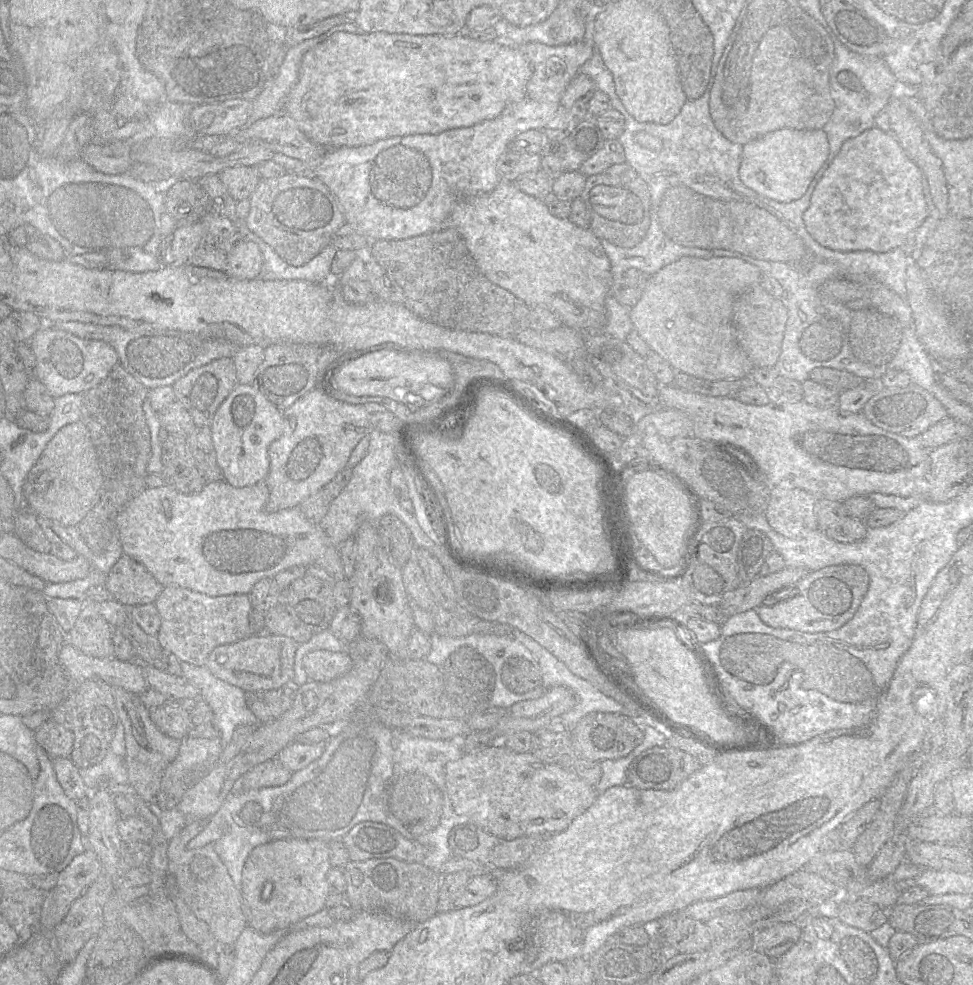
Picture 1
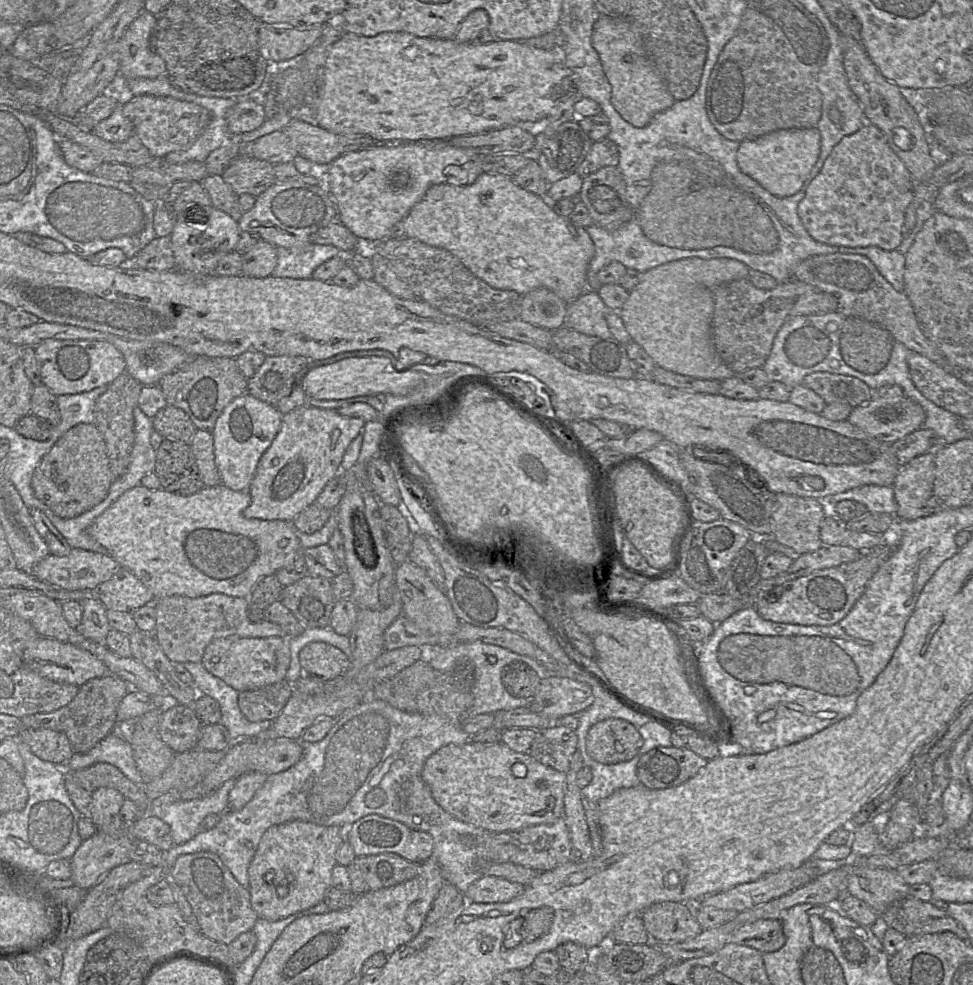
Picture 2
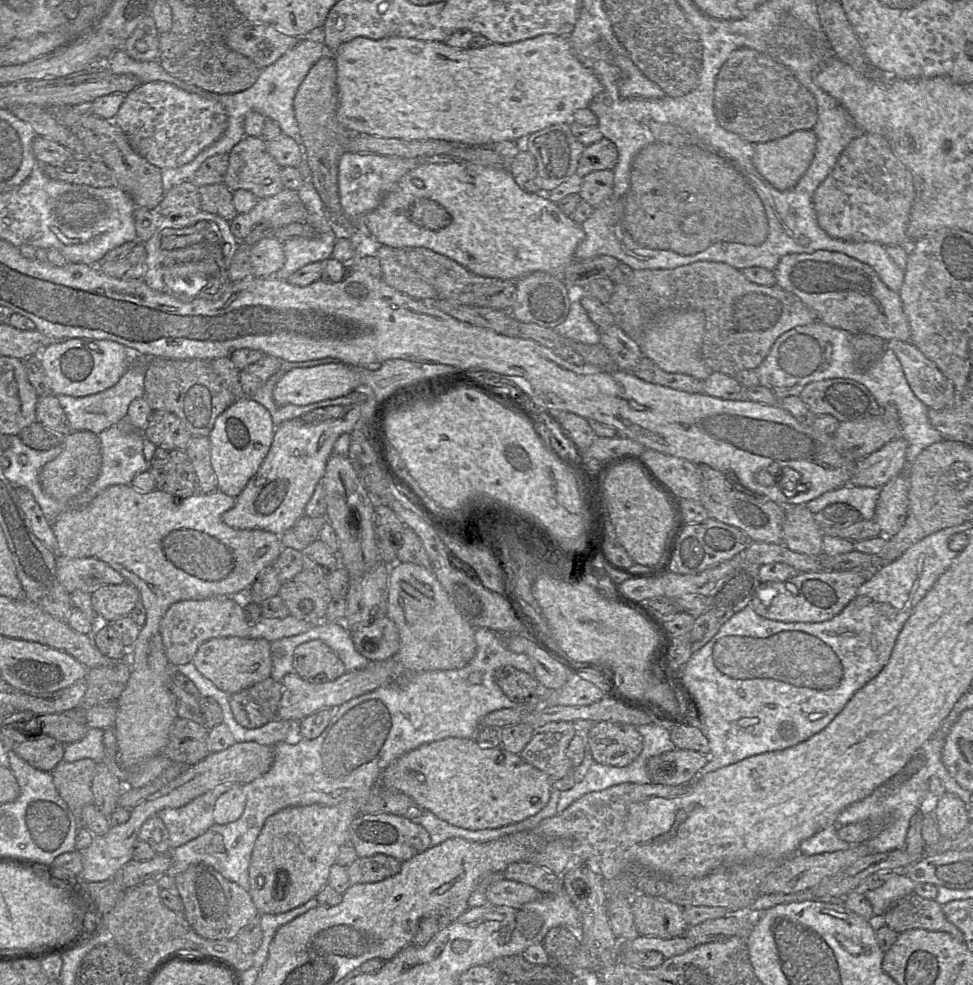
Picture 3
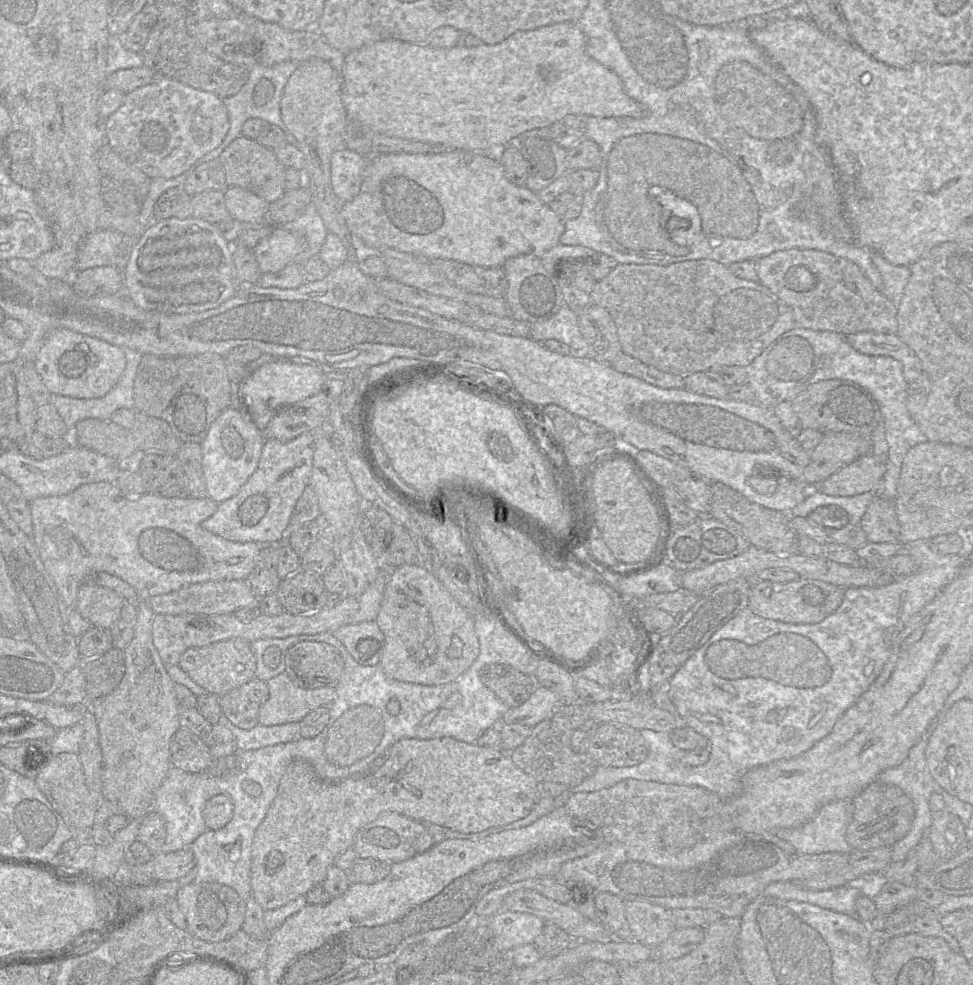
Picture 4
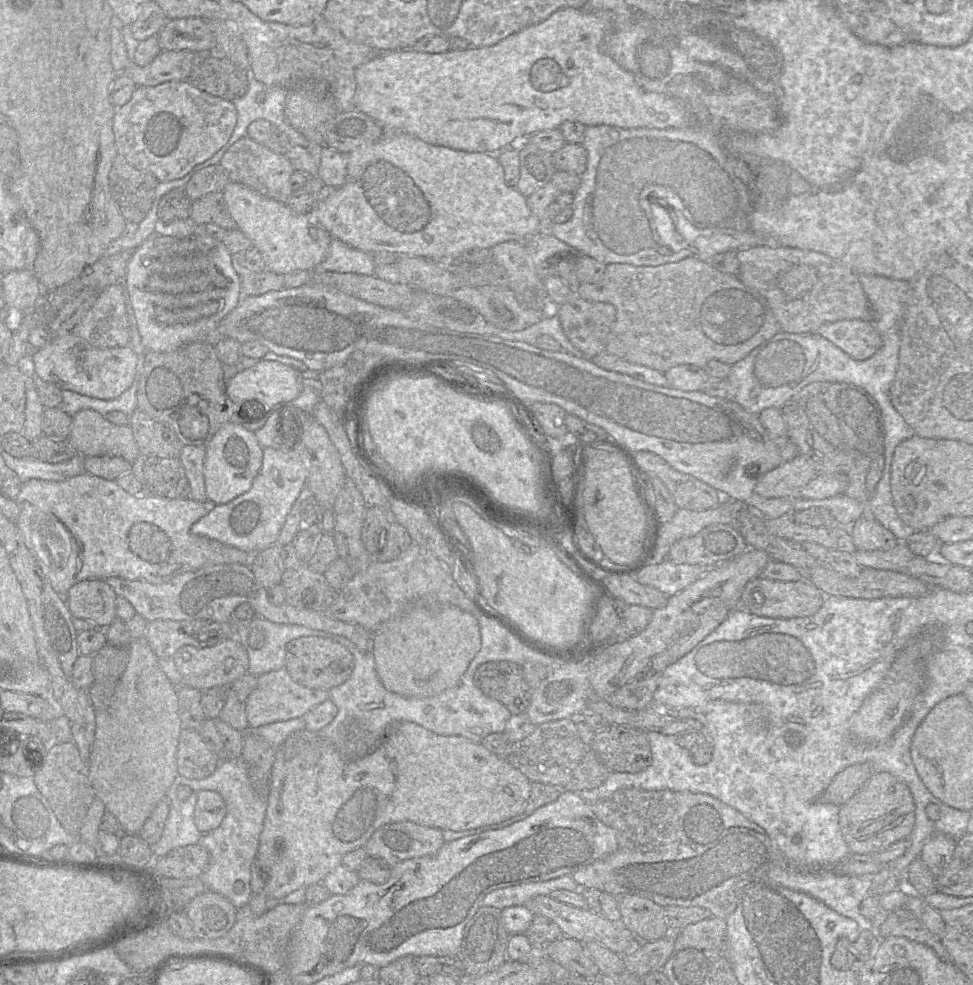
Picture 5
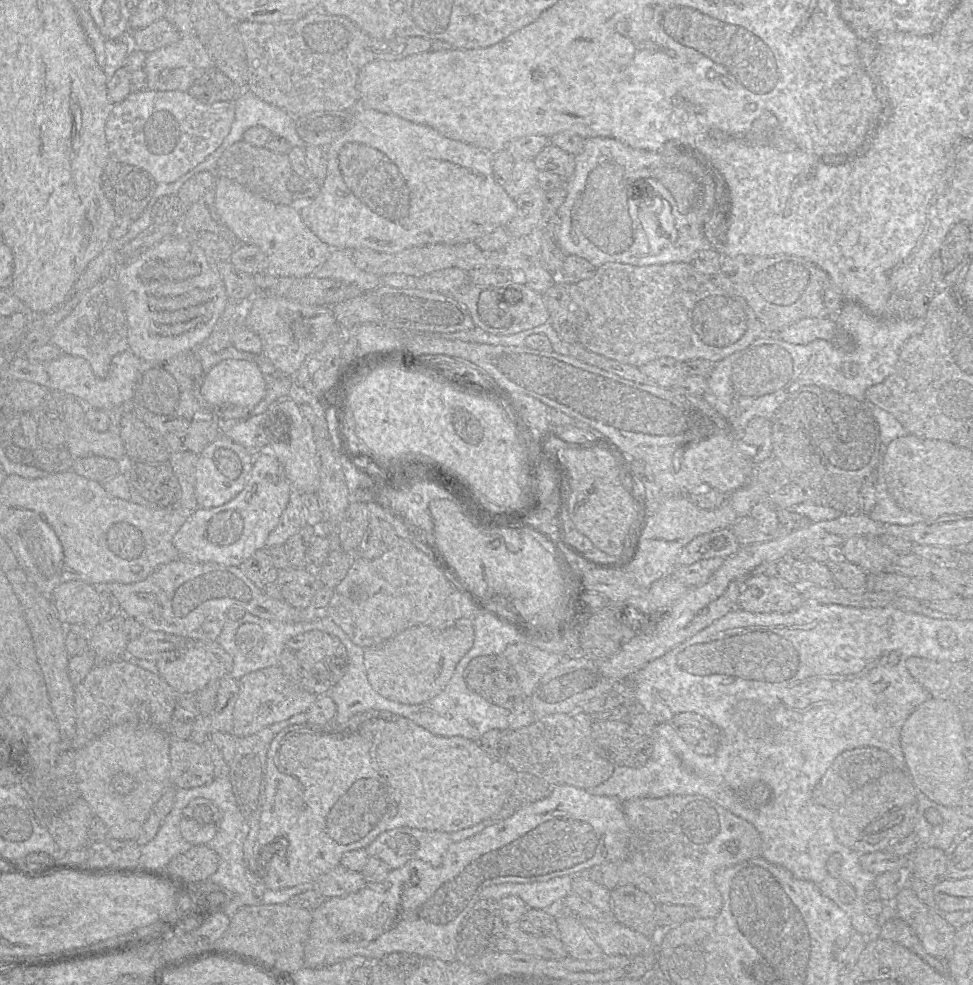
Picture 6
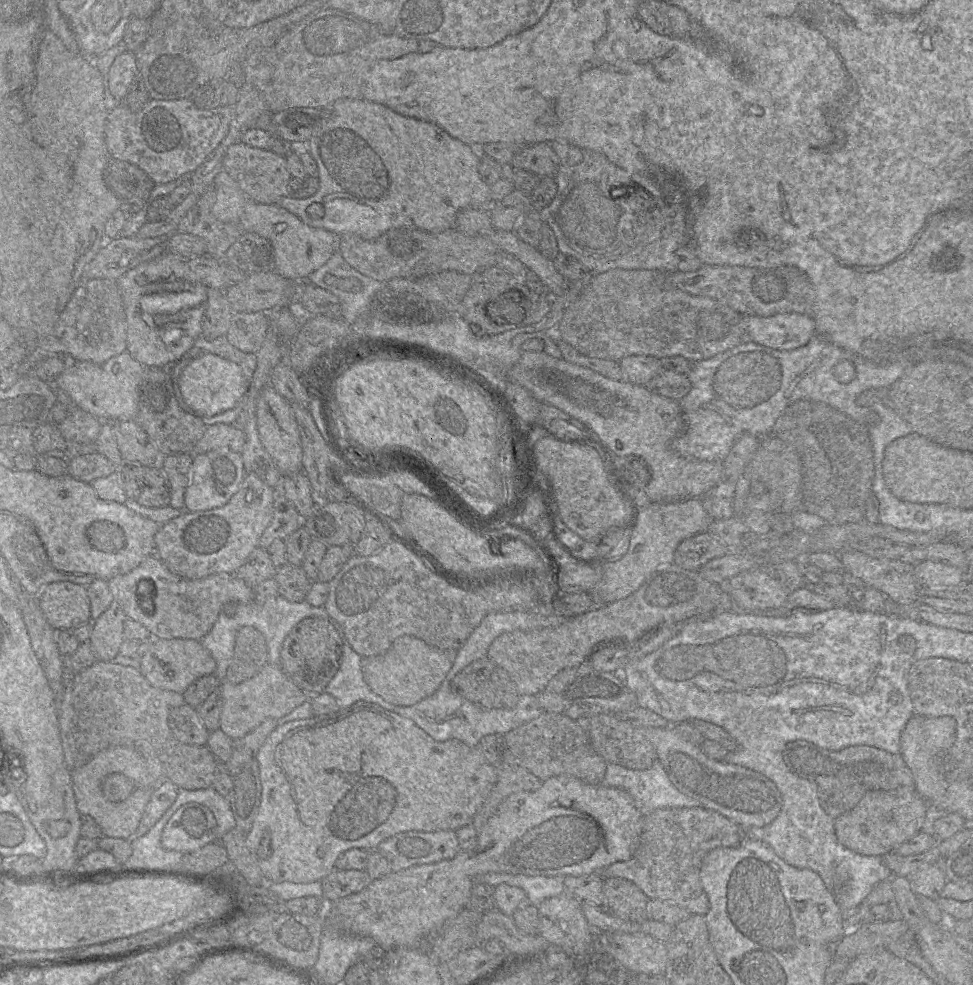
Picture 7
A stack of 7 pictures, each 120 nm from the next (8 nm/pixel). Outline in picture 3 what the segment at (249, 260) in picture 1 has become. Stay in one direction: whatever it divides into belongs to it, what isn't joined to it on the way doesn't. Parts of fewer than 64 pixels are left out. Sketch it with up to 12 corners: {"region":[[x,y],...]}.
{"region":[[263,237],[251,246],[255,277],[274,277],[285,263],[284,243]]}

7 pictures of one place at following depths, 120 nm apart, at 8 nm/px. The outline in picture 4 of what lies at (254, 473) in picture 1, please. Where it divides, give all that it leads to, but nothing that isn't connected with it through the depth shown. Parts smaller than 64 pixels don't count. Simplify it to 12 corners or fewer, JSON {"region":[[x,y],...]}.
{"region":[[225,409],[200,443],[207,497],[237,495],[257,469],[264,432]]}

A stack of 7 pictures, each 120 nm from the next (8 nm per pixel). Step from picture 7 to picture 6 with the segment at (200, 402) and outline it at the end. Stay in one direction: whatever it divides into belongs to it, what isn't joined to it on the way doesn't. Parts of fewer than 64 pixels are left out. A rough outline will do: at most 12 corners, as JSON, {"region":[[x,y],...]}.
{"region":[[226,359],[203,377],[213,407],[250,411],[267,384],[253,361]]}

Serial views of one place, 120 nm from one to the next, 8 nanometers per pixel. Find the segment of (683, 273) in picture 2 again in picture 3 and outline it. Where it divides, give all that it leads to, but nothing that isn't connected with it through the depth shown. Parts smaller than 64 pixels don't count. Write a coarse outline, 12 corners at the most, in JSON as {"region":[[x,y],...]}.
{"region":[[661,314],[639,347],[668,373],[706,380],[705,315]]}

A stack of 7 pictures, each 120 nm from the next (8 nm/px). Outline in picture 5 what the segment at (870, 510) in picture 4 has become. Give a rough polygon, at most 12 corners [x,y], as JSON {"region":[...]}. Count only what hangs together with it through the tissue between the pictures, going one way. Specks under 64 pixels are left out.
{"region":[[872,517],[851,527],[857,551],[889,551],[895,536]]}

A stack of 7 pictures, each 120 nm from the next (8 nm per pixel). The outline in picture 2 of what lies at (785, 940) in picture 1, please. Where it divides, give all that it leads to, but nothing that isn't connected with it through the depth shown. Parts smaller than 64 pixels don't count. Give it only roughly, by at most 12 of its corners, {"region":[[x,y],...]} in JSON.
{"region":[[781,920],[740,927],[730,942],[767,953],[785,940]]}

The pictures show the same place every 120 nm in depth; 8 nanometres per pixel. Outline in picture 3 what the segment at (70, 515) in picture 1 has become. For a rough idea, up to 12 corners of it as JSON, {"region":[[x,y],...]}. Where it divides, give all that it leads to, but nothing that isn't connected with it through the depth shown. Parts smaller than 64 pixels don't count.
{"region":[[71,431],[41,468],[45,494],[81,495],[98,477],[98,435]]}

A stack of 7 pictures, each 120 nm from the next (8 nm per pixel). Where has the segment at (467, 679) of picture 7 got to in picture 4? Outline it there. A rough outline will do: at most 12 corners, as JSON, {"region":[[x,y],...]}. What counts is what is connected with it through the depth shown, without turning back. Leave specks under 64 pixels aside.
{"region":[[489,664],[482,683],[510,708],[528,700],[534,678],[508,664]]}

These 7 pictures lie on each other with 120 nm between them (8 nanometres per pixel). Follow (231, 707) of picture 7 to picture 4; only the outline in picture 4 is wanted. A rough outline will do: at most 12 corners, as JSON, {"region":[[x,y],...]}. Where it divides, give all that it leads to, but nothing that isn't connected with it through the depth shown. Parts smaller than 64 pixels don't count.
{"region":[[285,673],[267,681],[261,725],[300,722],[335,687],[304,689]]}

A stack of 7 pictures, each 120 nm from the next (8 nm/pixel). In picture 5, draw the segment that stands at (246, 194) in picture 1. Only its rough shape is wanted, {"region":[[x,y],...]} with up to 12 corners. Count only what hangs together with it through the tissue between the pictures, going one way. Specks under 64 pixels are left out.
{"region":[[248,138],[218,165],[228,183],[286,204],[295,169]]}

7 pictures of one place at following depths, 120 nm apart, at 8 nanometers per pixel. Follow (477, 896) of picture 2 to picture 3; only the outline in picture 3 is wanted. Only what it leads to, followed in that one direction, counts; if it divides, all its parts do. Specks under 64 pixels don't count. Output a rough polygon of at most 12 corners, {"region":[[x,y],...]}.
{"region":[[508,879],[486,892],[490,904],[519,907],[542,895],[528,884]]}

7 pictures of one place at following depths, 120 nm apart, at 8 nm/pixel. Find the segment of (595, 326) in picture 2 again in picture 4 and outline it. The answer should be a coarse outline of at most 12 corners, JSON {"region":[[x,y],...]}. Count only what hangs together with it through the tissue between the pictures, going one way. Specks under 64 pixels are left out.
{"region":[[565,303],[531,324],[529,337],[586,351],[578,315]]}

